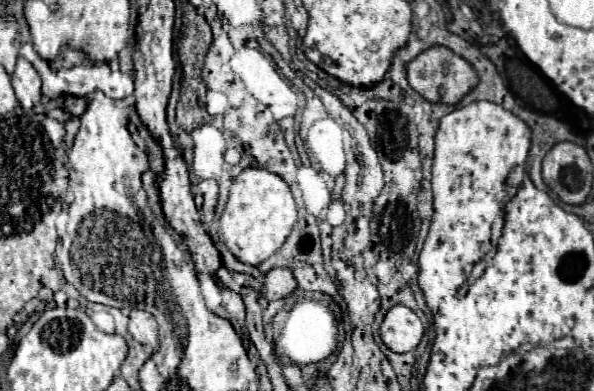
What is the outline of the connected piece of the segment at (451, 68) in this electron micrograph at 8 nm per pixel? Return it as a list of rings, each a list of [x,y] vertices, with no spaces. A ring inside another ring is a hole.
[[[434,46],[426,52],[422,52],[418,58],[414,58],[408,66],[408,82],[410,86],[424,96],[428,102],[440,102],[440,104],[458,104],[468,92],[474,90],[474,84],[478,84],[478,74],[474,68],[460,56],[456,56],[452,50],[444,46]]]

